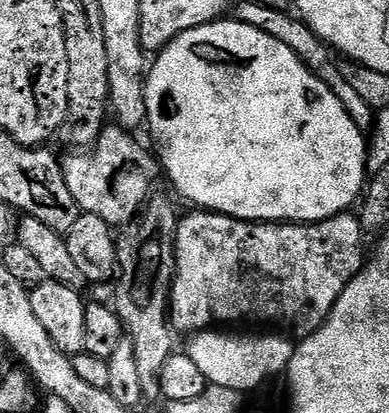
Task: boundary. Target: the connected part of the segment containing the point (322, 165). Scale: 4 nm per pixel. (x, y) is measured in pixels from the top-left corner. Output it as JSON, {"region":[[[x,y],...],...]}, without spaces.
{"region":[[[222,18],[212,24],[203,25],[198,31],[179,34],[169,46],[156,53],[154,62],[147,72],[145,81],[145,97],[147,98],[147,132],[153,135],[157,143],[156,155],[164,175],[190,200],[190,205],[201,210],[221,212],[236,220],[256,220],[270,224],[314,224],[327,218],[337,216],[340,212],[348,212],[362,199],[367,187],[367,136],[353,121],[351,114],[331,94],[331,90],[299,57],[283,42],[275,42],[271,34],[263,34],[263,30],[255,30],[255,26],[241,24],[236,18]]]}

